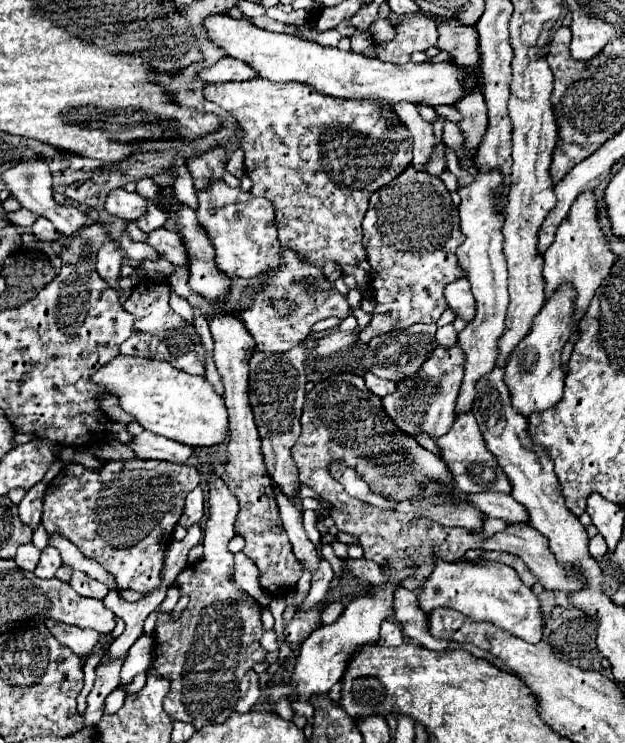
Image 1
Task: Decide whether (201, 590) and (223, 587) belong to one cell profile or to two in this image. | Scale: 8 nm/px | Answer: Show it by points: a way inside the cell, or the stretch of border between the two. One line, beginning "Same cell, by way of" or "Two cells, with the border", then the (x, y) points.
Same cell, by way of (213, 591)

